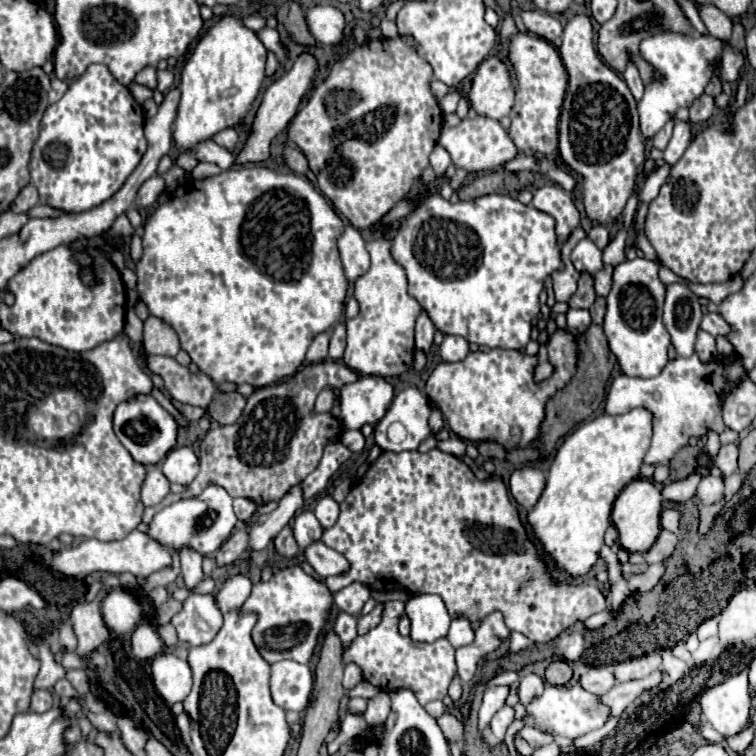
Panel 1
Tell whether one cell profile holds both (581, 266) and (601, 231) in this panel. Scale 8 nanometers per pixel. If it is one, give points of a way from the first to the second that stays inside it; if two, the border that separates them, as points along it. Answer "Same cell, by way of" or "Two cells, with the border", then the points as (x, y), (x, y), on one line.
Two cells, with the border (587, 237), (603, 251)

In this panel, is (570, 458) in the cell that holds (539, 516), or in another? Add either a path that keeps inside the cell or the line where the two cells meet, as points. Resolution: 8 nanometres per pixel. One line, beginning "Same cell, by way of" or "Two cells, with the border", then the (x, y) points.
Same cell, by way of (552, 489)

